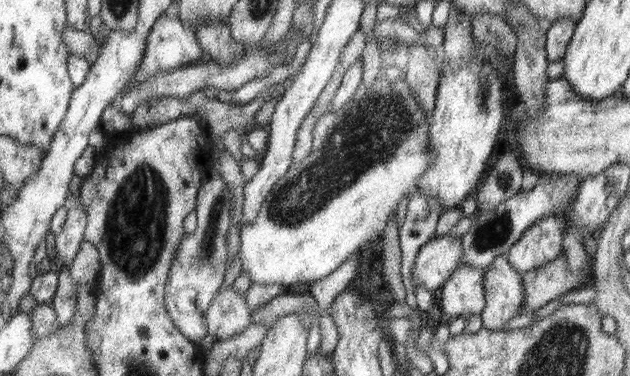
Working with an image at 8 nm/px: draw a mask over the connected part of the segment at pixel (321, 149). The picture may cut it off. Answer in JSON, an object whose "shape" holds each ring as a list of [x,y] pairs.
{"shape":[[[380,74],[370,87],[361,84],[359,88],[354,89],[357,93],[354,99],[341,111],[333,112],[330,110],[318,118],[314,130],[312,130],[312,148],[310,154],[301,162],[292,165],[289,172],[276,183],[272,192],[267,196],[266,201],[262,203],[260,212],[256,215],[254,223],[246,223],[241,230],[241,249],[239,258],[241,260],[241,274],[246,272],[252,282],[256,284],[284,284],[285,287],[291,284],[307,283],[311,284],[314,280],[330,276],[336,268],[340,268],[350,256],[359,252],[364,252],[371,242],[376,238],[382,238],[390,217],[396,213],[398,204],[404,195],[409,196],[418,189],[418,180],[430,169],[433,164],[431,153],[429,152],[429,124],[428,117],[419,108],[416,98],[410,89],[410,84],[402,77],[393,82],[386,82]]]}

